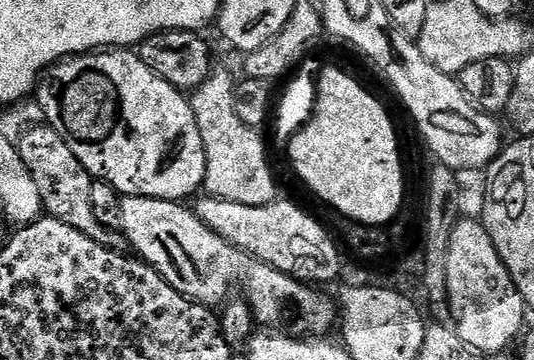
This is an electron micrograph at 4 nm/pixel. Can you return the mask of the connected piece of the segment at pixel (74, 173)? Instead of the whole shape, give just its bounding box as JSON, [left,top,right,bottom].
[19,126,124,251]

